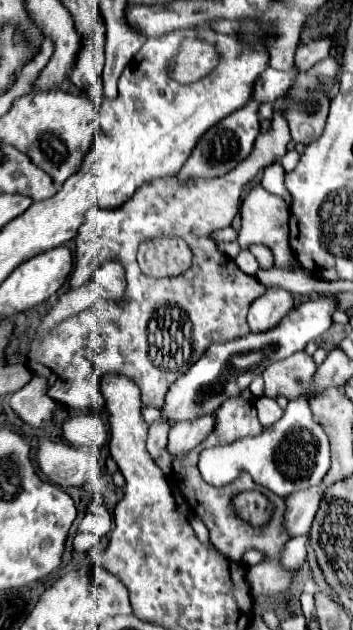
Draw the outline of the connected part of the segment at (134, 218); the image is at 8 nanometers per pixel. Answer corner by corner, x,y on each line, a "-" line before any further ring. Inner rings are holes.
283,96
275,102
273,106
273,124
271,128
261,134
257,140
255,140
255,146
253,146
253,152
231,172
227,172
225,176
221,178
213,178
213,180
189,180
187,184
179,184
173,176
167,176
167,178
157,178
149,184
145,184
143,188
139,188
135,192
135,196
125,202
121,208
117,210
101,210
101,208
91,208
85,216
85,222
81,224
79,228
79,234
77,234
77,264
75,264
75,272
71,276
71,286
79,286
79,266
81,266
81,256
99,256
101,258
121,258
125,270
127,270
127,292
125,292
125,300
121,304
115,304
115,302
95,302
91,308
79,312
77,316
73,318
67,318
65,322
61,322
59,326
55,326
47,336
43,336
39,342
35,342
35,346
31,348
29,352
29,362
27,366
39,374
39,376
47,376
51,378
49,380
49,396
64,404
65,408
75,409
76,414
92,414
101,416
103,412
103,406
105,406
105,400
103,400
103,394
99,392
99,384
91,384
91,378
101,378
103,374
125,374
129,376
131,380
135,380
135,384
141,388
141,400
145,406
151,406
149,400
153,398
153,394
157,394
157,408
163,406
163,396
167,392
167,388
183,374
187,372
187,368
191,368
191,364
195,360
199,360
199,356
203,356
203,352
215,344
215,342
227,342
227,340
235,340
239,336
245,336
249,332
249,326
247,326
247,310
251,306
251,302
259,296
263,296
263,292
267,290
255,276
247,276
245,272
241,272
235,262
227,256
223,256
215,242
209,238
209,232
213,228
226,228
231,226
233,218
237,216
239,212
239,202
241,202
241,194
243,194
243,188
247,182
251,182
259,170
263,166
269,166
273,164
275,160
283,158
283,154
287,152
287,144
291,142
291,136
289,136
289,128
287,128
287,122
285,118
281,116
281,110
285,106
285,100
-
155,236
175,236
175,238
181,238
189,244
191,252
193,252
193,262
191,262
191,268
185,270
183,274
179,276
167,276
167,278
151,278
151,276
145,276
141,270
139,270
139,264
137,264
137,246
147,240
147,238
155,238
-
165,308
173,308
175,314
175,322
165,322
169,324
165,330
167,330
167,342
161,344
161,348
157,348
161,354
157,354
157,360
149,354
151,350
151,344
149,344
149,330
147,330
147,324
149,320
159,312
159,310
165,310

